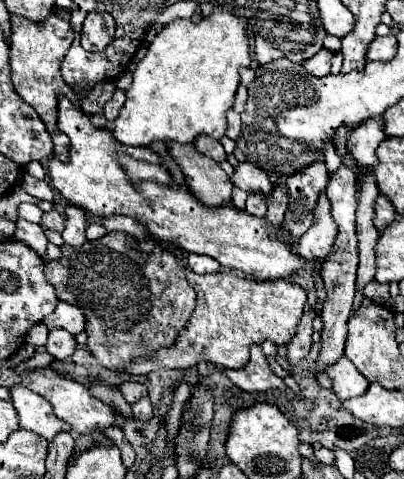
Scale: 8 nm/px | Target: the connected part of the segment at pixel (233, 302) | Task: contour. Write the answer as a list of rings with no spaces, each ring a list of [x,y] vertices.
[[[186,270],[190,286],[198,294],[196,310],[188,320],[182,340],[166,352],[158,352],[154,360],[138,360],[130,374],[148,374],[158,368],[190,368],[198,360],[206,360],[220,368],[240,368],[248,362],[250,344],[272,340],[274,344],[288,344],[296,334],[306,304],[306,290],[290,280],[270,280],[270,284],[254,284],[242,280],[238,272],[220,270],[208,276]]]

